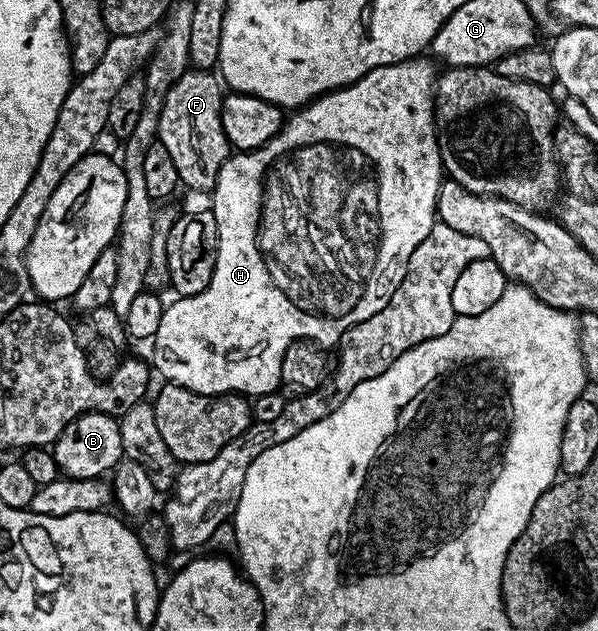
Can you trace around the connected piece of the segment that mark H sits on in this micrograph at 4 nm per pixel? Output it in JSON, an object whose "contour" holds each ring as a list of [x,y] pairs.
{"contour":[[[427,58],[402,60],[396,64],[374,68],[357,82],[326,92],[311,103],[292,111],[284,119],[283,129],[269,142],[265,142],[265,146],[251,152],[236,151],[220,163],[218,172],[213,176],[215,193],[212,194],[209,204],[209,210],[215,215],[219,235],[213,274],[205,290],[195,296],[175,298],[172,304],[168,303],[164,307],[161,326],[157,326],[153,341],[153,368],[158,375],[160,372],[164,376],[164,381],[179,384],[182,388],[188,388],[202,396],[242,394],[244,397],[254,398],[269,394],[279,388],[281,358],[285,358],[285,350],[289,345],[296,342],[338,345],[345,330],[385,310],[397,286],[401,286],[405,278],[408,258],[421,242],[425,242],[429,230],[433,230],[437,222],[439,187],[445,179],[443,159],[439,153],[439,138],[435,130],[436,65],[430,59],[423,59]]]}

